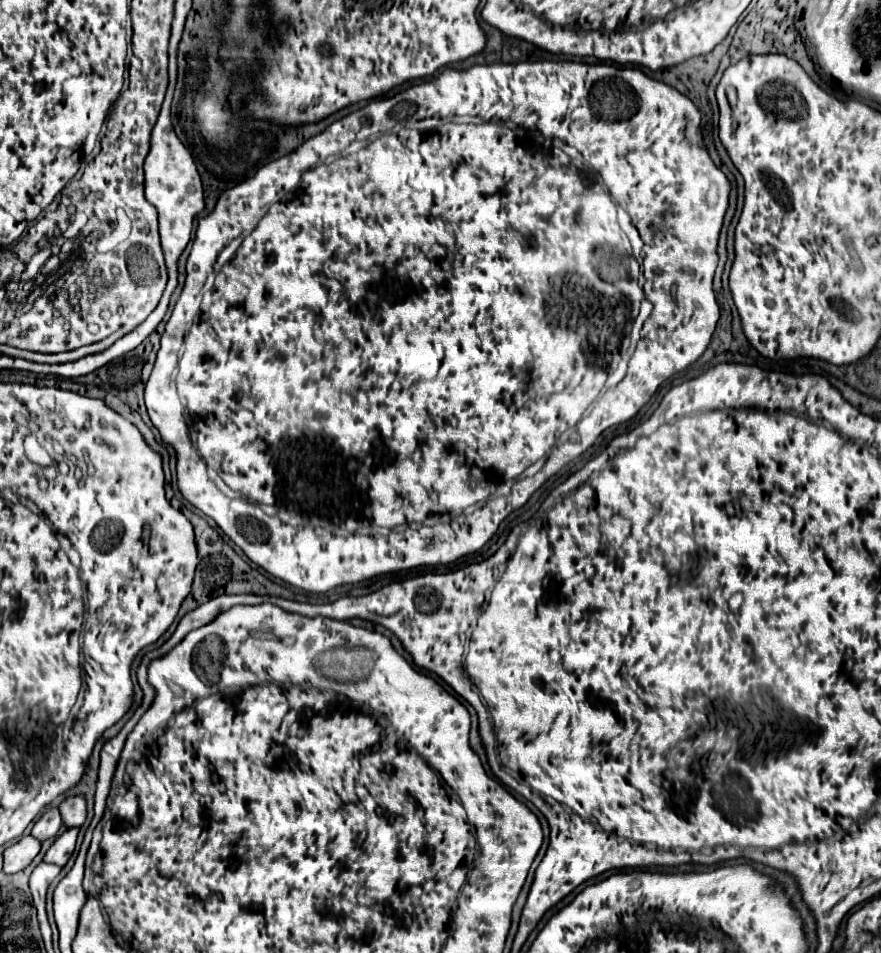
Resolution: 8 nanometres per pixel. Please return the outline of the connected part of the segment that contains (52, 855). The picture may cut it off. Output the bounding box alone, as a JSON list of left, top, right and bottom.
[44,828,78,866]

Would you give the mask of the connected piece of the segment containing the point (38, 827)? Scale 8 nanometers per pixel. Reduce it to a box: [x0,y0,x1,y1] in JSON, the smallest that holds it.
[32,808,62,840]

